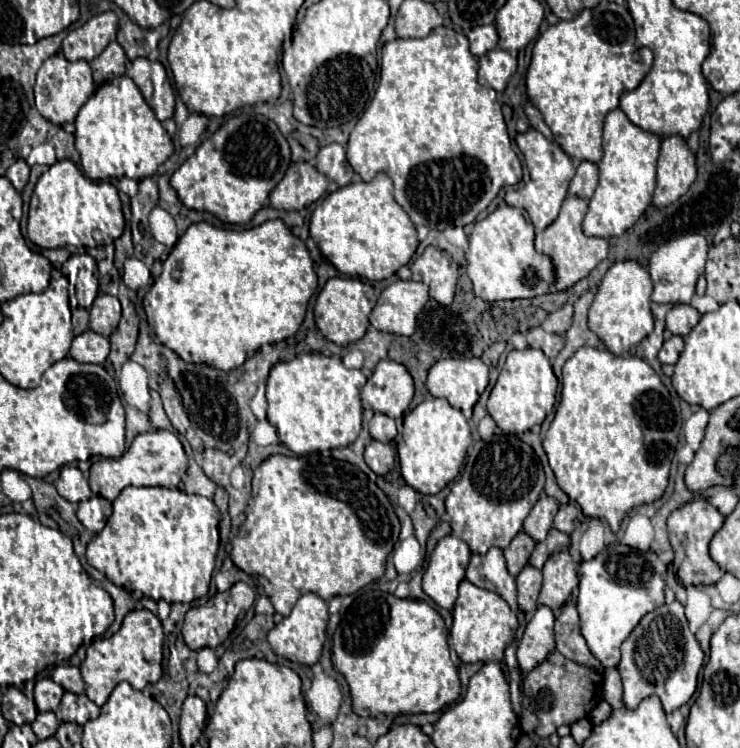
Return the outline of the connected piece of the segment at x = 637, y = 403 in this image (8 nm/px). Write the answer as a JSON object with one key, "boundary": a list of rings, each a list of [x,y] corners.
{"boundary":[[[578,348],[574,352],[572,358],[566,360],[566,364],[562,366],[562,398],[560,398],[560,404],[556,408],[556,416],[554,416],[554,422],[552,426],[548,428],[546,432],[546,438],[544,438],[544,450],[548,454],[548,462],[550,462],[550,468],[554,470],[556,474],[556,480],[558,480],[558,486],[568,494],[570,500],[574,500],[582,512],[586,516],[592,516],[592,518],[602,518],[602,520],[608,520],[610,528],[616,532],[620,528],[620,522],[622,518],[634,508],[634,506],[640,506],[640,504],[646,504],[646,502],[656,502],[660,500],[660,496],[664,494],[666,486],[668,486],[668,472],[670,472],[670,462],[674,458],[674,448],[678,444],[678,434],[680,434],[680,428],[682,428],[682,416],[680,416],[680,404],[670,396],[668,388],[662,384],[660,376],[654,372],[654,368],[638,358],[638,356],[614,356],[612,352],[608,350],[598,350],[598,348]]]}

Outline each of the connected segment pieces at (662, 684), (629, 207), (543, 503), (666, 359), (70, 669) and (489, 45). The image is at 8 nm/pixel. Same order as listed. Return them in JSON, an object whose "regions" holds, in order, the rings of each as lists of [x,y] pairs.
{"regions":[[[[678,600],[648,612],[636,626],[636,632],[632,632],[624,642],[622,660],[616,666],[624,684],[624,704],[628,708],[636,708],[640,700],[656,694],[662,700],[666,714],[678,710],[696,692],[702,660],[704,652],[694,640],[684,616],[684,606]]],[[[616,108],[604,120],[604,158],[598,162],[600,184],[590,198],[588,212],[584,218],[584,234],[612,238],[624,234],[648,208],[654,194],[656,178],[656,160],[660,152],[660,136],[646,132],[632,124],[628,116]]],[[[542,494],[538,498],[538,502],[534,504],[532,512],[528,514],[528,518],[524,520],[524,532],[528,536],[532,536],[536,542],[544,540],[548,530],[552,528],[552,520],[554,520],[556,512],[558,512],[558,500]]],[[[670,336],[670,338],[664,342],[664,346],[662,346],[660,354],[658,354],[658,360],[660,360],[662,364],[676,364],[682,348],[684,348],[684,340],[682,340],[680,336]]],[[[62,664],[54,670],[52,680],[56,680],[64,690],[68,692],[76,692],[76,694],[84,694],[84,682],[80,676],[80,670],[76,666],[70,664]]],[[[492,24],[490,26],[476,26],[468,32],[468,40],[470,40],[470,52],[474,56],[484,56],[488,50],[496,48],[498,32]]]]}

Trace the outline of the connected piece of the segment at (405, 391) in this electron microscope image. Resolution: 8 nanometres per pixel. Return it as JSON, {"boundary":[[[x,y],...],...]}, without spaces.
{"boundary":[[[382,360],[374,374],[362,388],[362,400],[366,400],[374,410],[390,416],[402,418],[414,396],[414,382],[408,370],[392,360]]]}

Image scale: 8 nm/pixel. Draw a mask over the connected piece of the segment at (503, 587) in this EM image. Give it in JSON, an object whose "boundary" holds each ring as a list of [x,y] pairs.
{"boundary":[[[492,546],[486,554],[474,554],[466,568],[466,578],[486,590],[500,594],[516,614],[522,614],[516,602],[516,580],[506,570],[502,550]]]}

